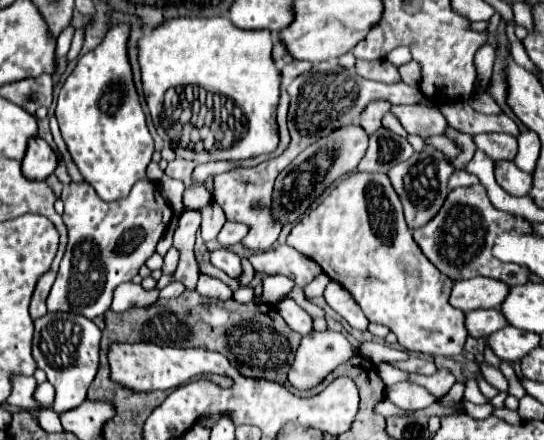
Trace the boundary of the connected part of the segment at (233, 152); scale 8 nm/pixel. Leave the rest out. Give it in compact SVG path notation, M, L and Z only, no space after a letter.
M228 18L164 20L160 28L154 28L138 40L138 64L152 122L166 142L170 140L168 128L164 126L166 90L176 86L198 86L232 100L248 120L248 132L236 140L232 148L212 152L208 160L244 160L252 154L268 154L276 148L280 70L272 62L272 34L268 30L240 30Z

